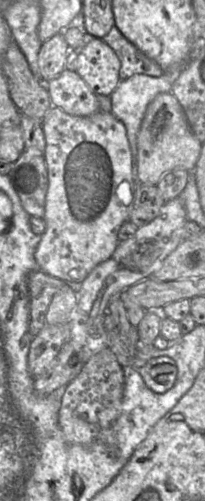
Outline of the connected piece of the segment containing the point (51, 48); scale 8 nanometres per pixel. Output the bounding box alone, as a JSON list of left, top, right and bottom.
[38,33,71,82]

